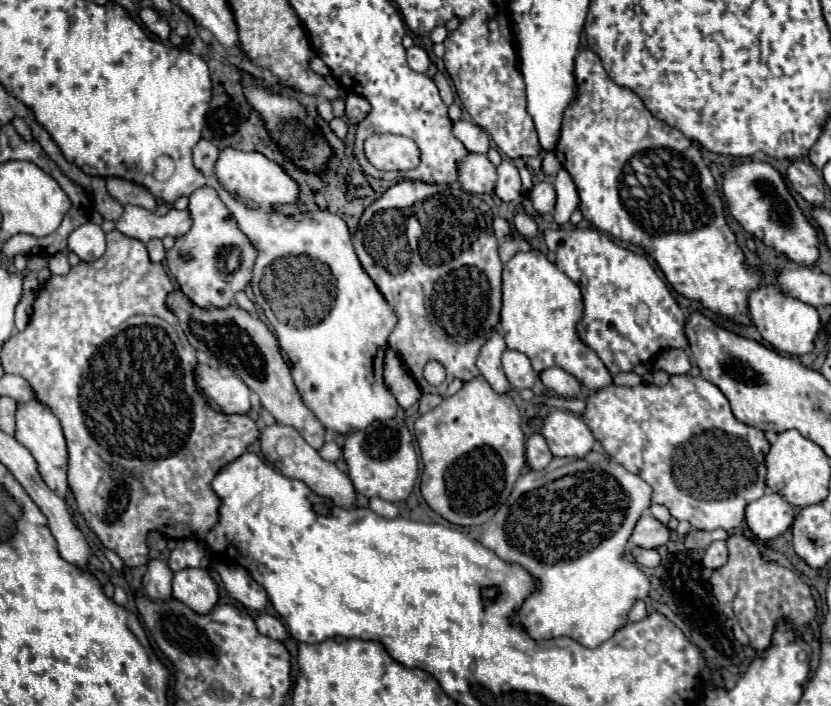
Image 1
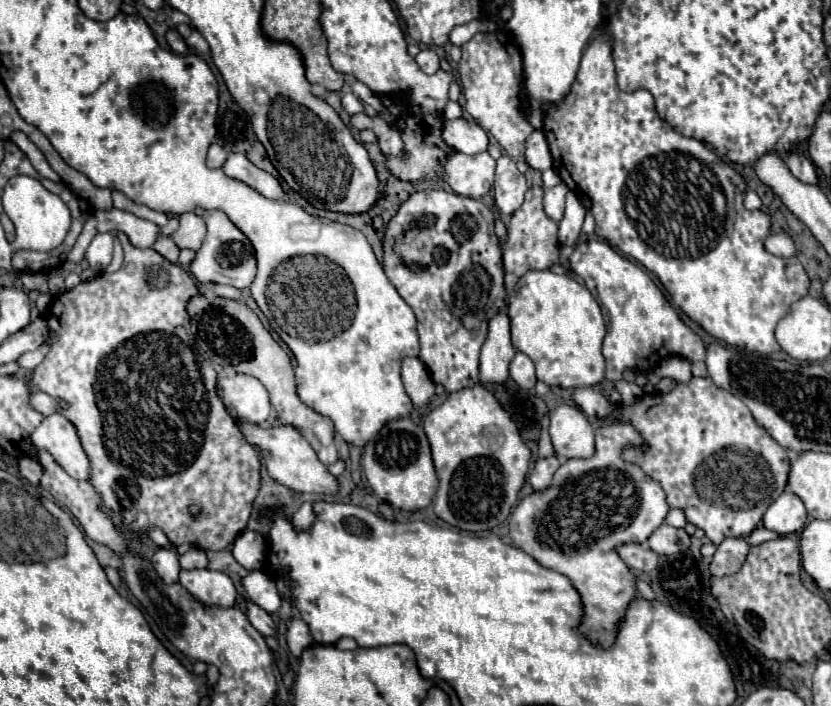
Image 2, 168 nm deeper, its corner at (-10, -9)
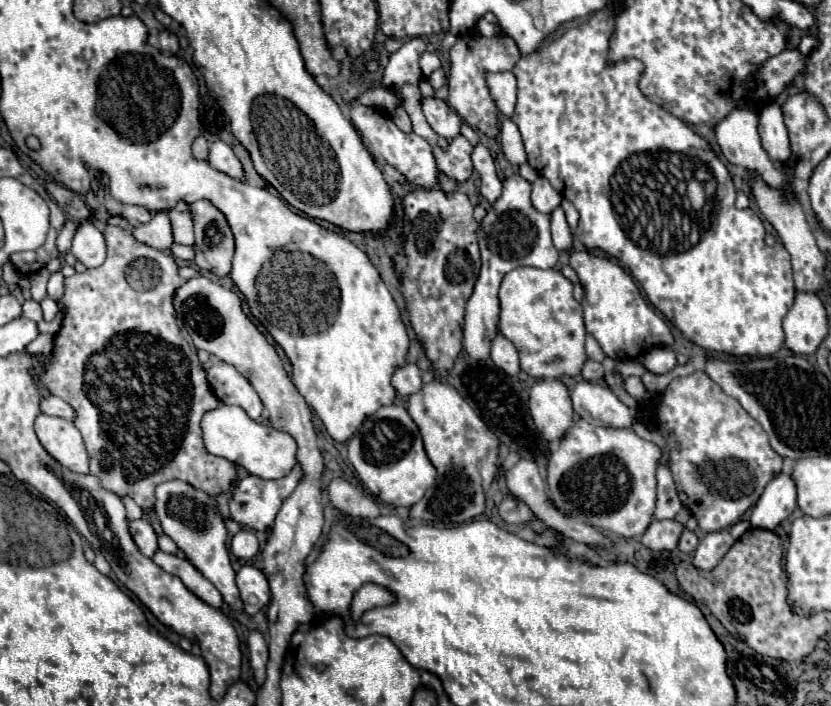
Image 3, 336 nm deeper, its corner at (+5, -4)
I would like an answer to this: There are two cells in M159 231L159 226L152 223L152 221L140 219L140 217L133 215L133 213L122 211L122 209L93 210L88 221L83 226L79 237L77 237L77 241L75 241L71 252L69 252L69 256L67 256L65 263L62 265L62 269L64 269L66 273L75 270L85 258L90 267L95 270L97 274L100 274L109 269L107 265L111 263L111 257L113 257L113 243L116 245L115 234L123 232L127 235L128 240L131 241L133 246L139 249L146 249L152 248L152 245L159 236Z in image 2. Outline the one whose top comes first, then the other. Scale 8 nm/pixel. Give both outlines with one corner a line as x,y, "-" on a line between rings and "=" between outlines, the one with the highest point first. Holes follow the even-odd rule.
122,209
93,210
62,265
62,269
68,273
79,267
80,262
85,258
88,245
97,233
109,232
115,235
123,232
133,246
146,249
152,248
159,236
159,231
159,226
152,221
140,219
133,213
122,211
=
109,232
97,233
88,245
85,259
97,274
107,271
111,257
113,257
113,243
116,245
115,235

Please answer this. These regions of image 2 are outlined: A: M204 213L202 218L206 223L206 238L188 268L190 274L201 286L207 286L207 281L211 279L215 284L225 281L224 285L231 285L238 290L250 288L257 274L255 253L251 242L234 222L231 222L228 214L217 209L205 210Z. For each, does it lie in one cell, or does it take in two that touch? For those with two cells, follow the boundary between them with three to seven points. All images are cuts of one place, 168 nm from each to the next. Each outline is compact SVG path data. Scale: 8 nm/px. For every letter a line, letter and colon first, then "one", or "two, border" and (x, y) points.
A: one

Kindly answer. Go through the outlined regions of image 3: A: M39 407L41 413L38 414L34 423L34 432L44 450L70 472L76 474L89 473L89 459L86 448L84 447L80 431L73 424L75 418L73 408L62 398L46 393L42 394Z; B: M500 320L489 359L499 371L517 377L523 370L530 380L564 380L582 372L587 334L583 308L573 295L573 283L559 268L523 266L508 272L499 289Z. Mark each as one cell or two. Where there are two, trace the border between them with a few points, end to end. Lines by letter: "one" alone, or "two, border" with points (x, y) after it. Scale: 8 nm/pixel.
A: two, border (41, 413), (57, 415), (72, 421)
B: two, border (499, 333), (514, 346), (521, 369)

